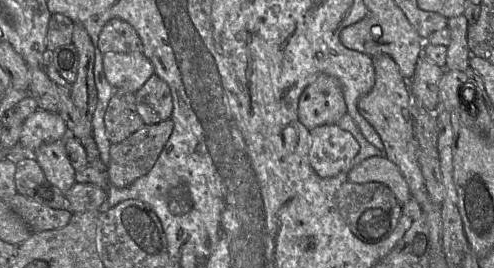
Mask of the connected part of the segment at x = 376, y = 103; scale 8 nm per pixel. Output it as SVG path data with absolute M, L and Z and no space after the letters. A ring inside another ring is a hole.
M389 55L372 56L372 62L375 83L372 89L359 99L358 110L380 136L384 145L383 155L399 168L409 186L411 197L417 202L423 202L427 197L427 189L417 162L418 143L413 132L408 80L402 76L398 65Z

